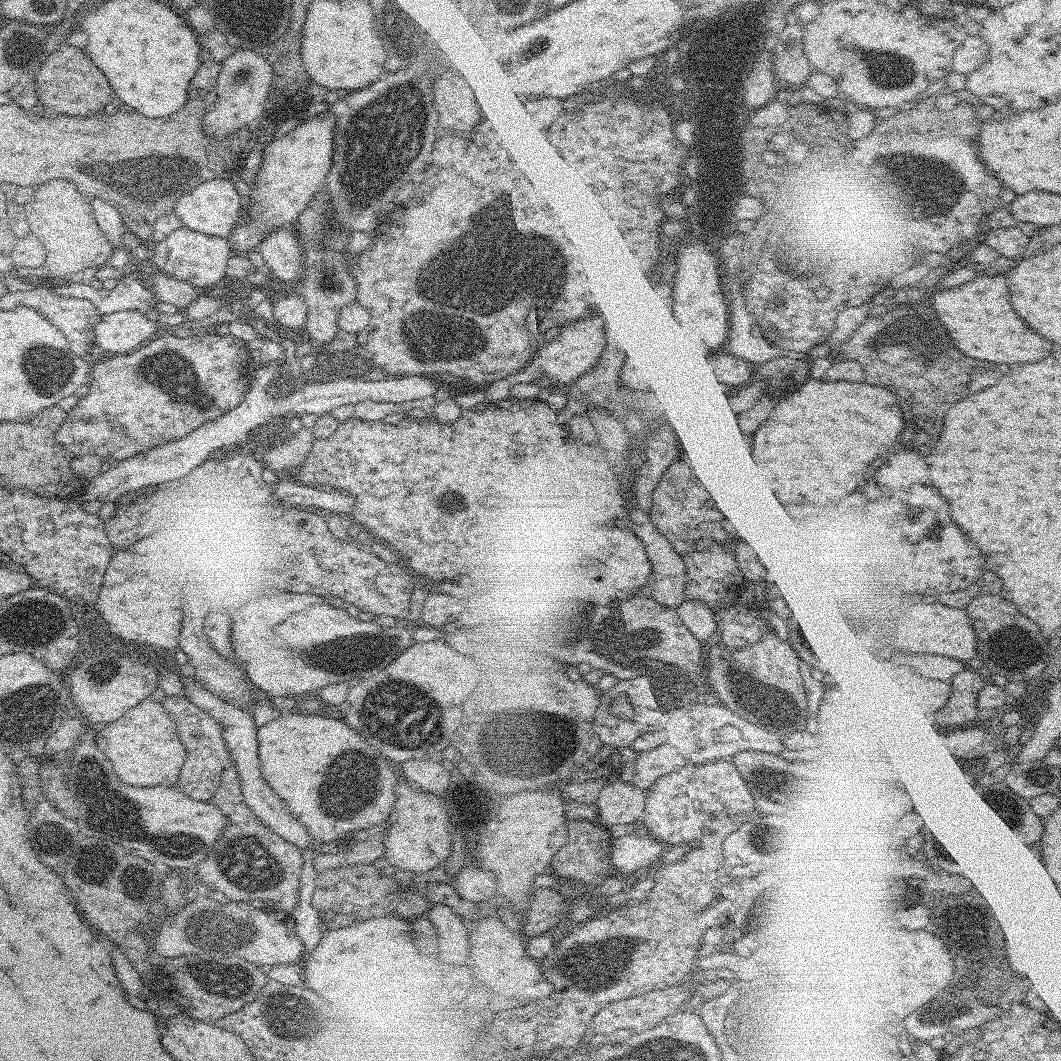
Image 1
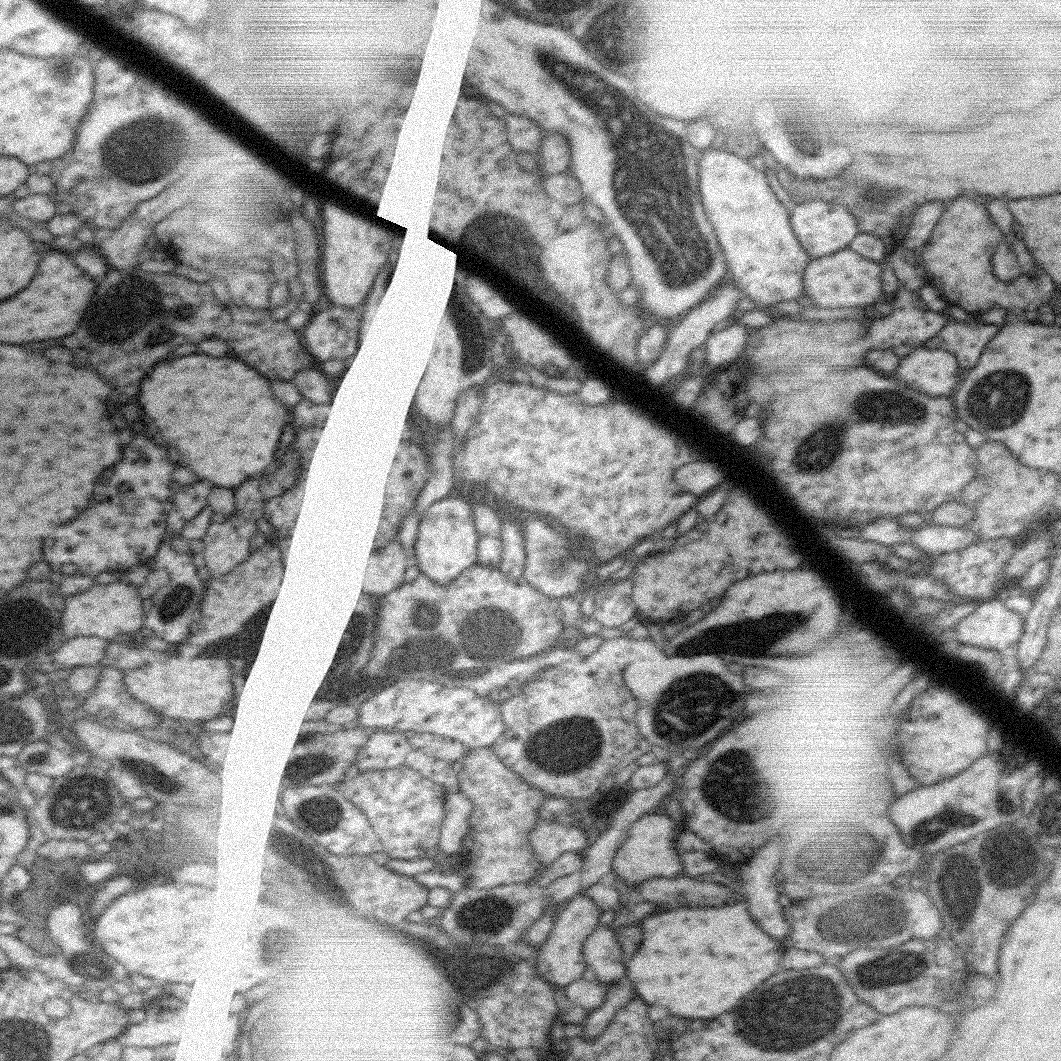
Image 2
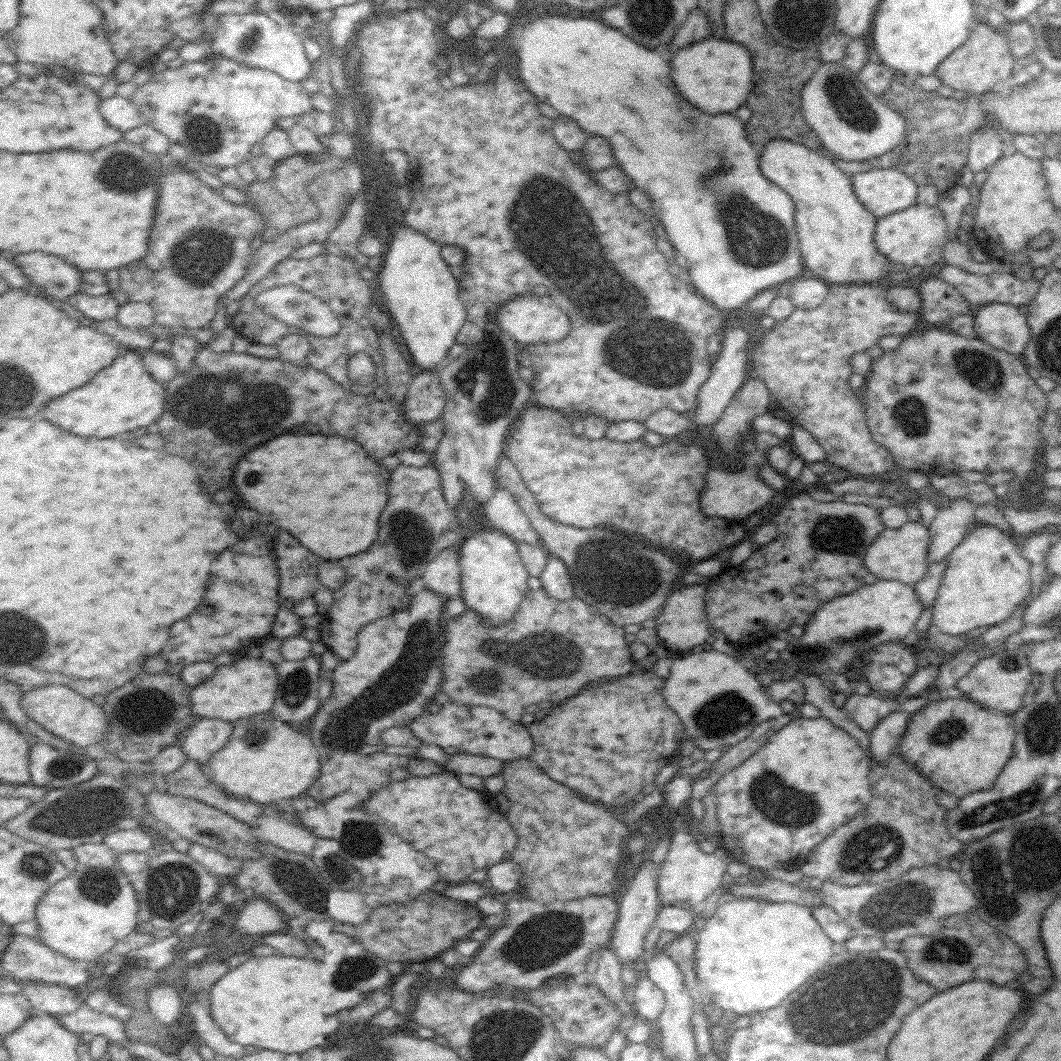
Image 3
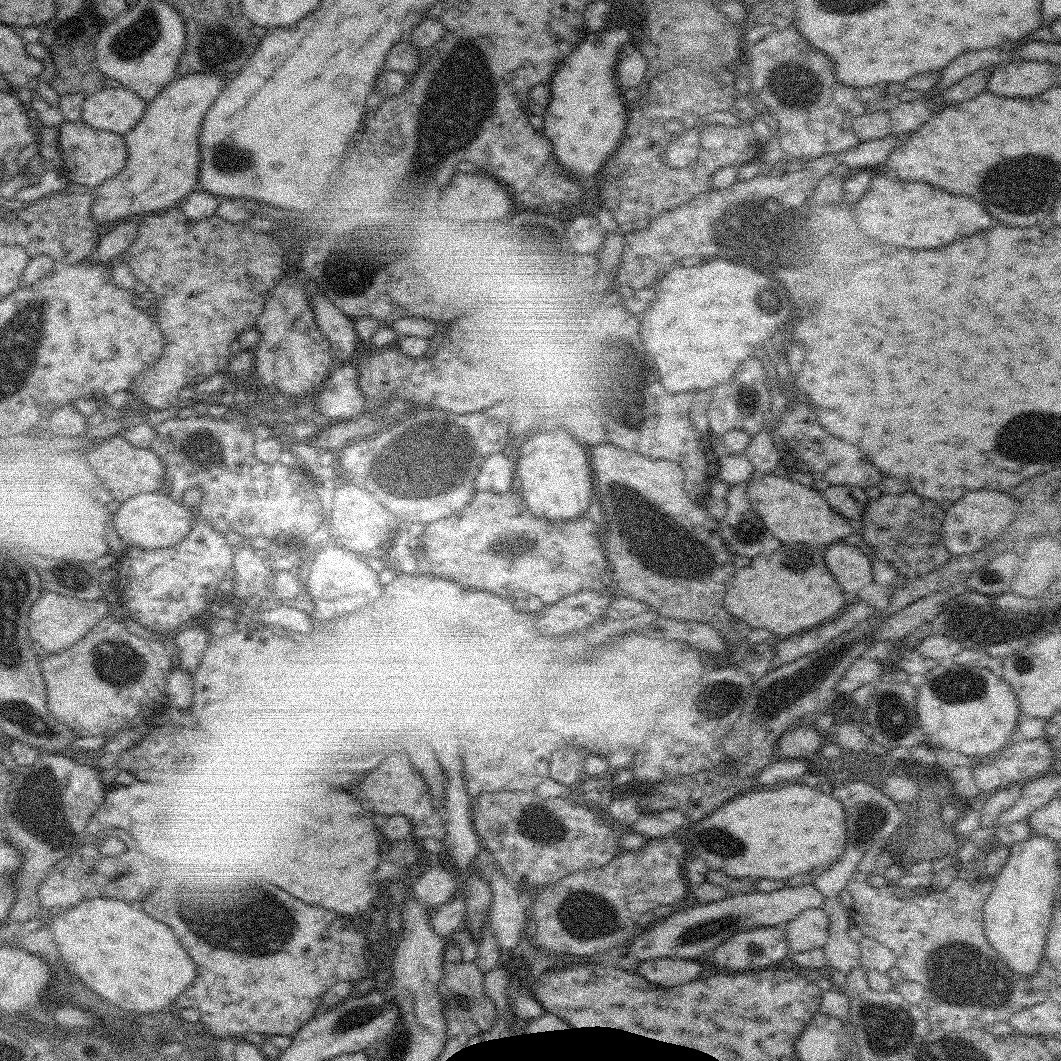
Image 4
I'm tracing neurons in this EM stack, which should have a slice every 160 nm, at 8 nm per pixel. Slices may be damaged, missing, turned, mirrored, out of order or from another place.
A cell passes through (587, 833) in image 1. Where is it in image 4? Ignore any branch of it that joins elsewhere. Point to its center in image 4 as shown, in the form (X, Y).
(506, 747)

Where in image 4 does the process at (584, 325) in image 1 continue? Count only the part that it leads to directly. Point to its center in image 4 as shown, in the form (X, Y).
(469, 198)

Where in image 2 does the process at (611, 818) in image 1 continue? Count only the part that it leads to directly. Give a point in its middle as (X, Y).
(458, 809)

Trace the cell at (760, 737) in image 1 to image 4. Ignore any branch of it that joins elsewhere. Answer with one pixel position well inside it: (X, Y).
(581, 609)

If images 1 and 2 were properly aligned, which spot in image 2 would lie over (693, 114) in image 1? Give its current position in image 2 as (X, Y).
(323, 119)

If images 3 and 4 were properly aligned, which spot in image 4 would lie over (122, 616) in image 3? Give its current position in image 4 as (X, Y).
(911, 427)

